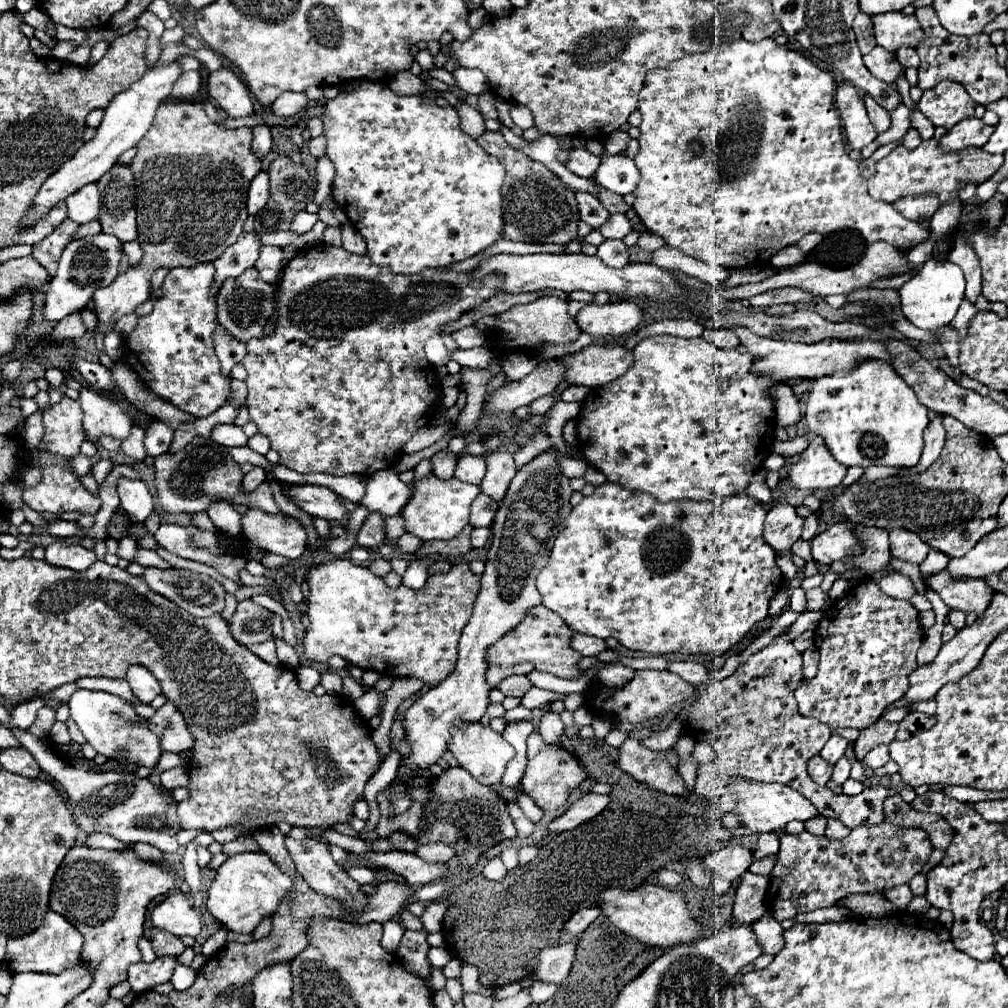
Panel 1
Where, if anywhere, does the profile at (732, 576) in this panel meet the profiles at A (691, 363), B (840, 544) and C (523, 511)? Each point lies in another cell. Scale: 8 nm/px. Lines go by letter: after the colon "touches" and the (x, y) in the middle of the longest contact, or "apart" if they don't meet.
A: touches (648, 493)
B: apart
C: touches (549, 556)

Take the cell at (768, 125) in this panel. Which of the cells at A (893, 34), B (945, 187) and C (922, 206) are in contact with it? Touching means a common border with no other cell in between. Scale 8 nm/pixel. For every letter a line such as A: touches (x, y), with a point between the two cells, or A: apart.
A: apart
B: touches (873, 196)
C: touches (901, 214)

